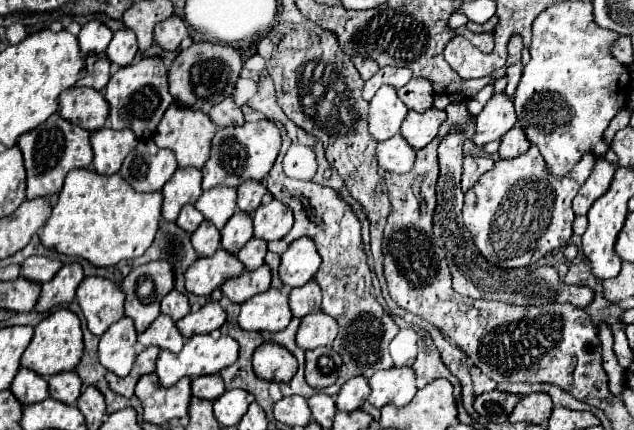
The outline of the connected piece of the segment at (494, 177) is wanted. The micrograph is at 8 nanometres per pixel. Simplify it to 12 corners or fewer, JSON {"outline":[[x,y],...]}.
{"outline":[[538,147],[464,195],[488,263],[530,267],[568,245],[584,155],[548,175]]}

